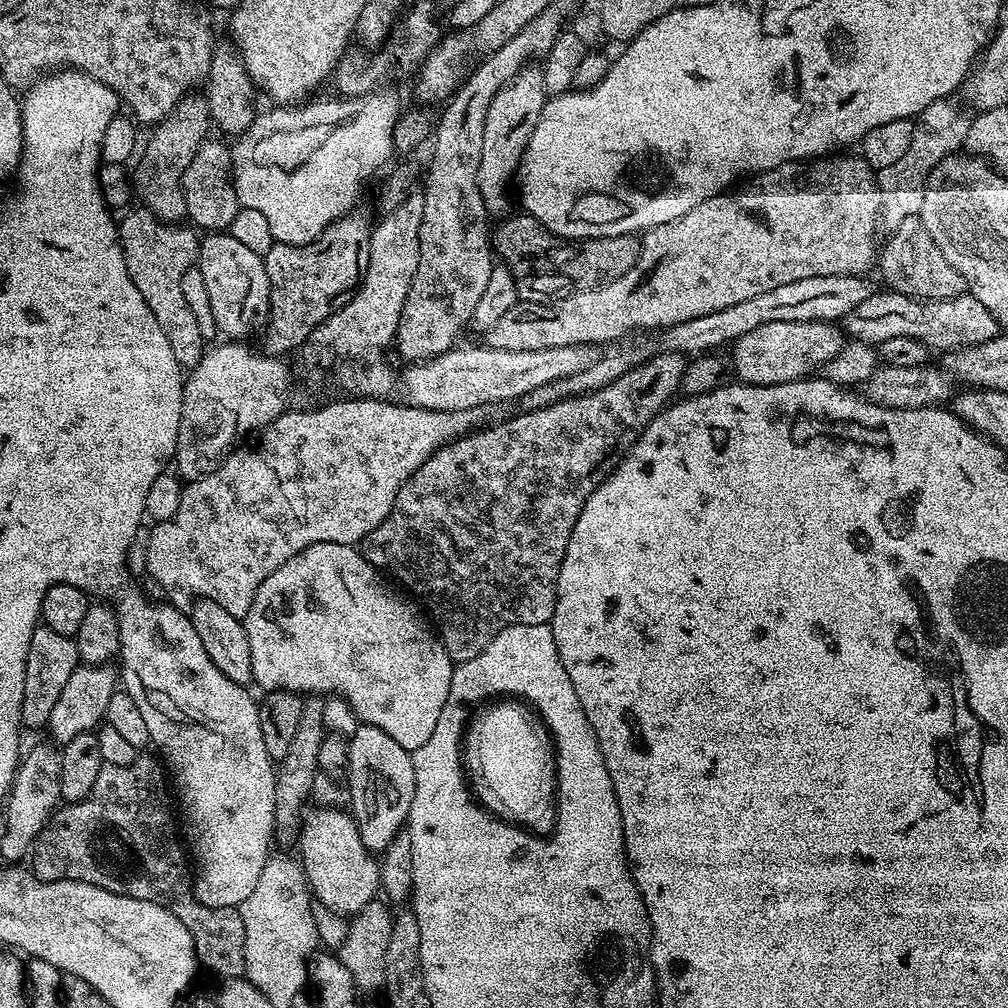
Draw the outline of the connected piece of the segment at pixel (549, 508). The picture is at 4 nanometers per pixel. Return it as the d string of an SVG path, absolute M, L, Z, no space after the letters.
M657 352L654 359L639 364L634 370L622 374L618 382L610 382L610 386L602 390L594 390L581 396L571 396L562 402L554 402L554 406L546 406L542 410L521 411L520 416L506 421L505 424L496 424L493 428L481 427L471 434L463 435L441 446L398 490L388 517L373 532L364 537L362 551L365 558L381 573L387 574L397 585L405 584L406 587L413 588L428 603L434 624L434 619L436 619L438 639L443 644L453 665L465 664L470 662L470 658L478 658L478 654L482 654L482 650L490 646L492 639L510 626L548 624L551 621L556 605L558 574L572 537L572 531L584 509L584 503L588 501L596 487L608 477L608 473L636 445L636 439L643 434L651 420L664 411L673 397L680 392L682 376L686 374L689 361L689 357L682 352Z

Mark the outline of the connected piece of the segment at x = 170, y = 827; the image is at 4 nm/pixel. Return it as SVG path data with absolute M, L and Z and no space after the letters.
M141 755L135 762L126 766L105 764L98 778L94 778L94 790L90 790L86 799L61 807L51 817L50 823L36 839L30 853L31 871L41 880L81 880L87 884L97 884L100 888L108 888L111 892L121 892L123 896L157 902L165 899L164 892L180 892L170 901L170 907L182 922L182 926L190 930L199 963L216 964L217 970L224 978L243 977L246 930L242 926L240 913L235 908L206 906L192 893L194 884L190 879L189 865L187 868L180 861L186 856L186 852L182 847L181 837L180 840L176 837L172 808L168 805L167 794L164 793L166 772L161 761L156 760Z

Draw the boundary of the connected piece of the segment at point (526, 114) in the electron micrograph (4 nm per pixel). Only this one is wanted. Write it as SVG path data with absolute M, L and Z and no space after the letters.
M540 66L523 68L511 82L498 90L498 94L494 94L494 102L490 102L490 110L486 110L486 126L482 130L482 158L478 162L478 190L488 213L509 211L508 183L517 179L530 134L534 134L538 118L542 118L545 103L546 93Z

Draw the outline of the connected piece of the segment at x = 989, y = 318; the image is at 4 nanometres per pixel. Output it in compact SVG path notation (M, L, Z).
M883 291L868 296L862 306L854 306L854 310L842 318L842 327L853 341L877 346L890 338L912 338L933 349L951 350L990 342L1001 335L1002 329L994 314L990 314L990 310L971 294L945 300L915 300L913 296L903 296L900 292Z

